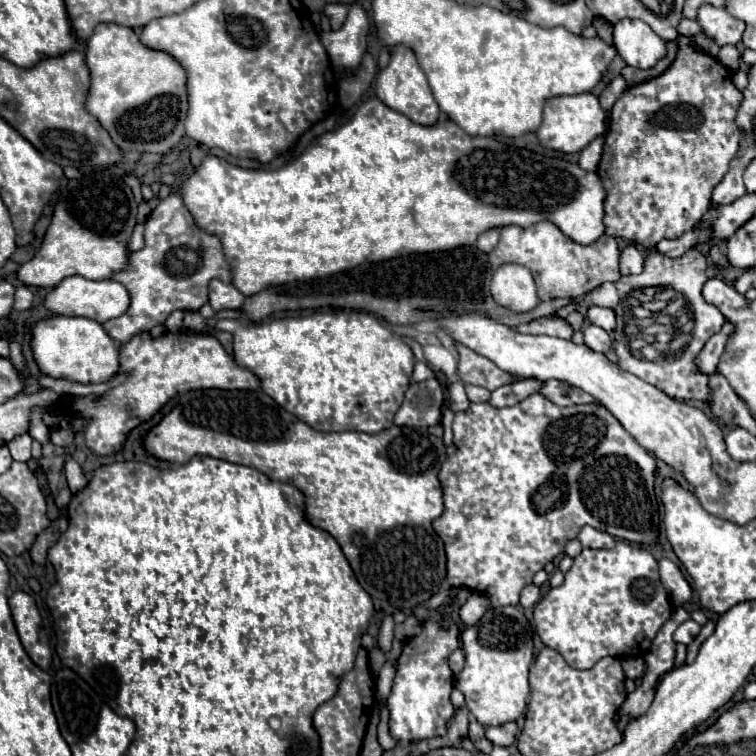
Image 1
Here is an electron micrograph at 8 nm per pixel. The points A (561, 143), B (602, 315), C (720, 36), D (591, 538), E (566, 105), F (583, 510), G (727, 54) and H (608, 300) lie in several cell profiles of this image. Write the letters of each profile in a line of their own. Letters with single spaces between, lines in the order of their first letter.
A E
B
C
D
F
G
H

